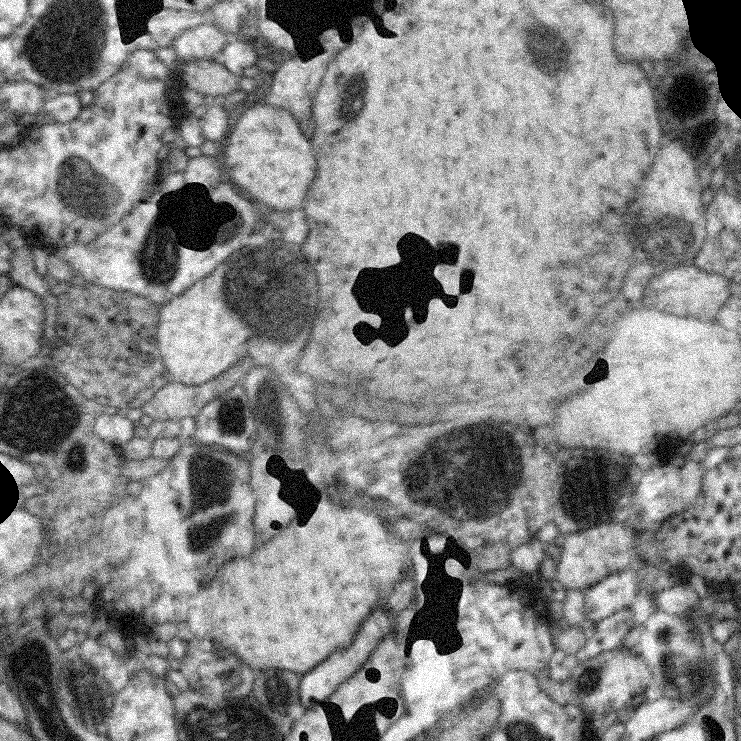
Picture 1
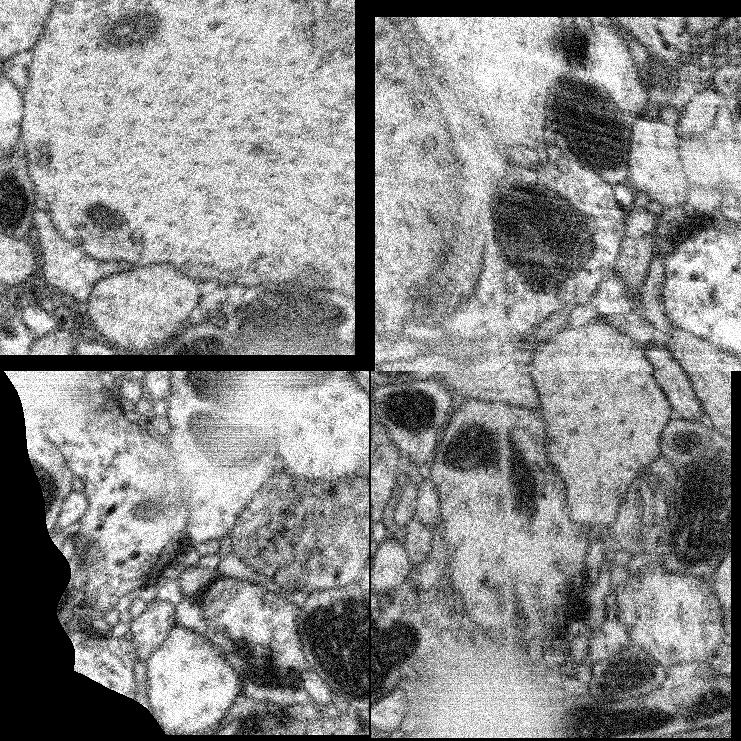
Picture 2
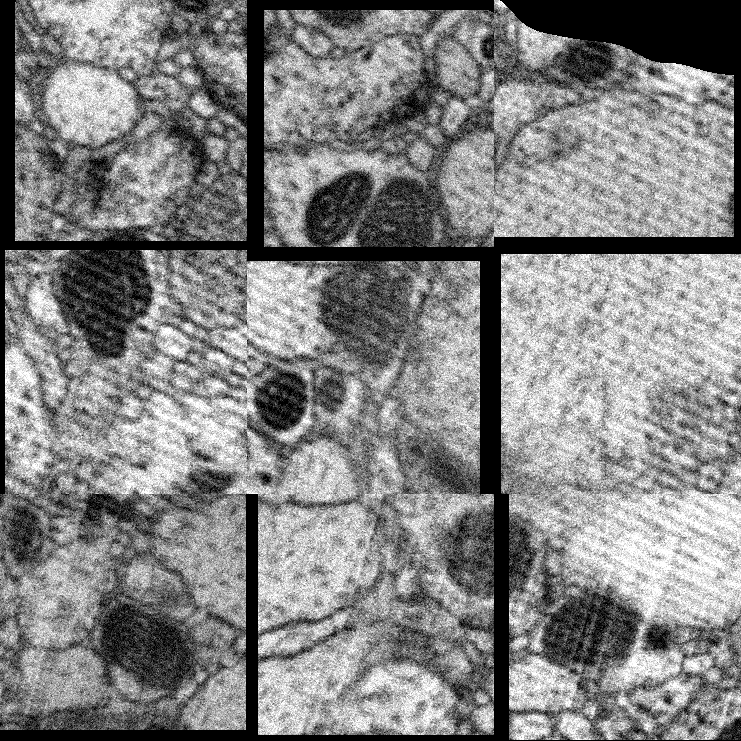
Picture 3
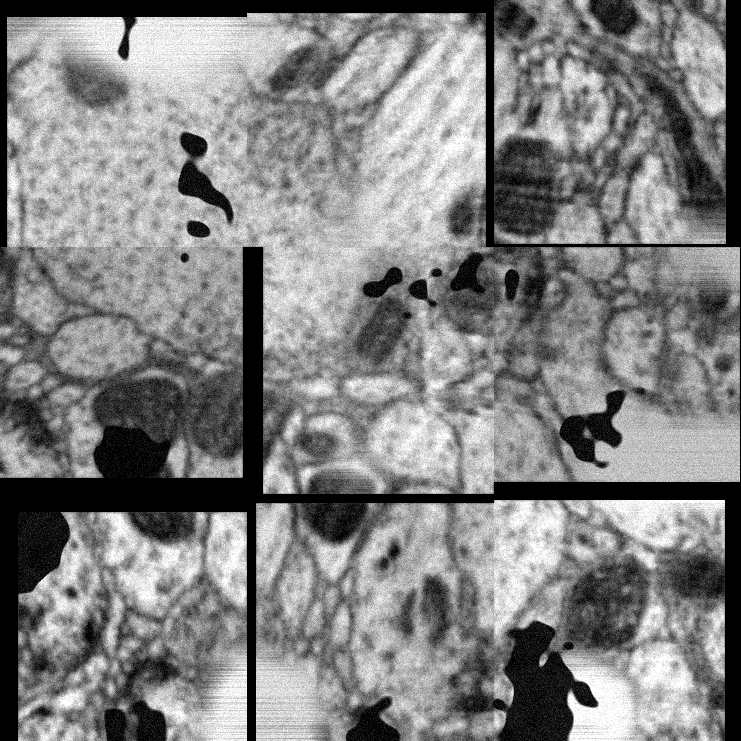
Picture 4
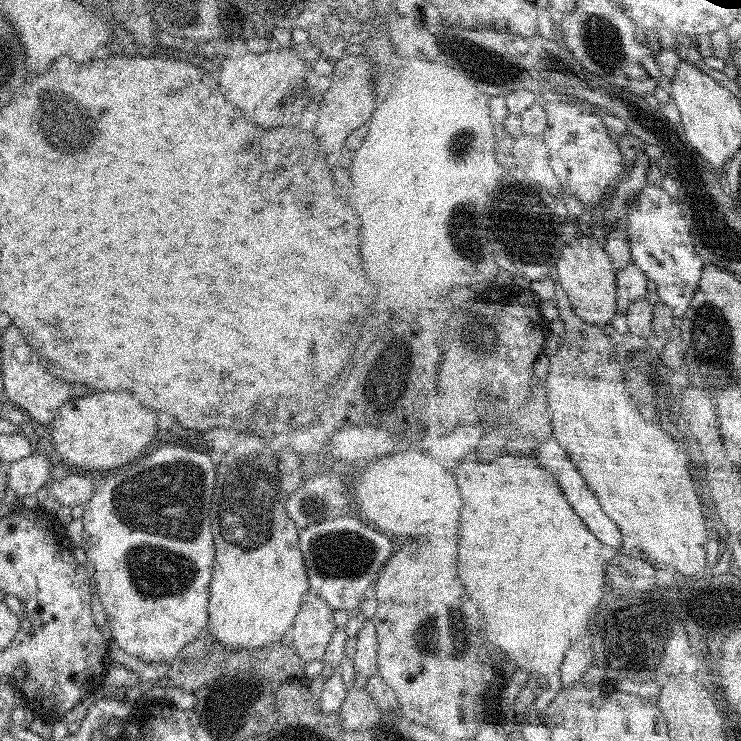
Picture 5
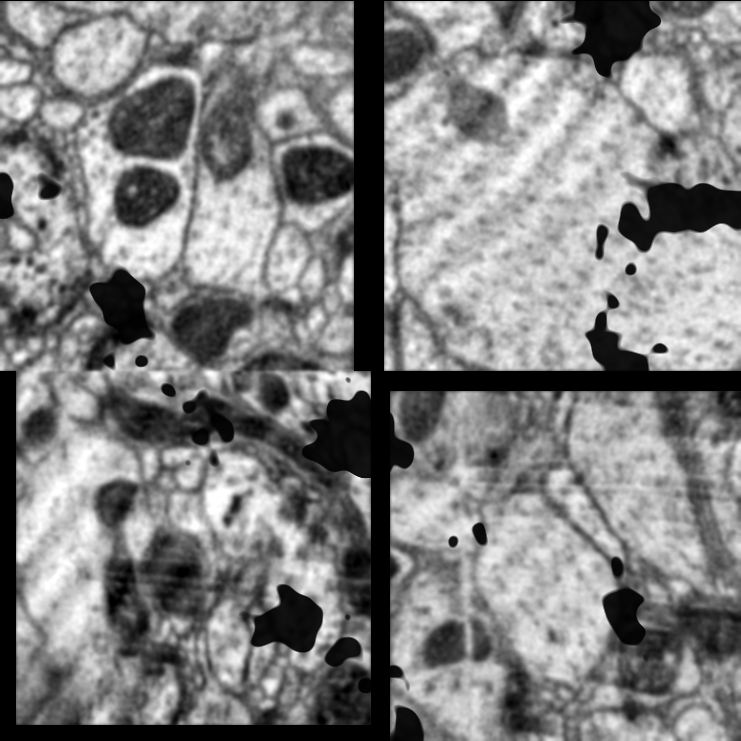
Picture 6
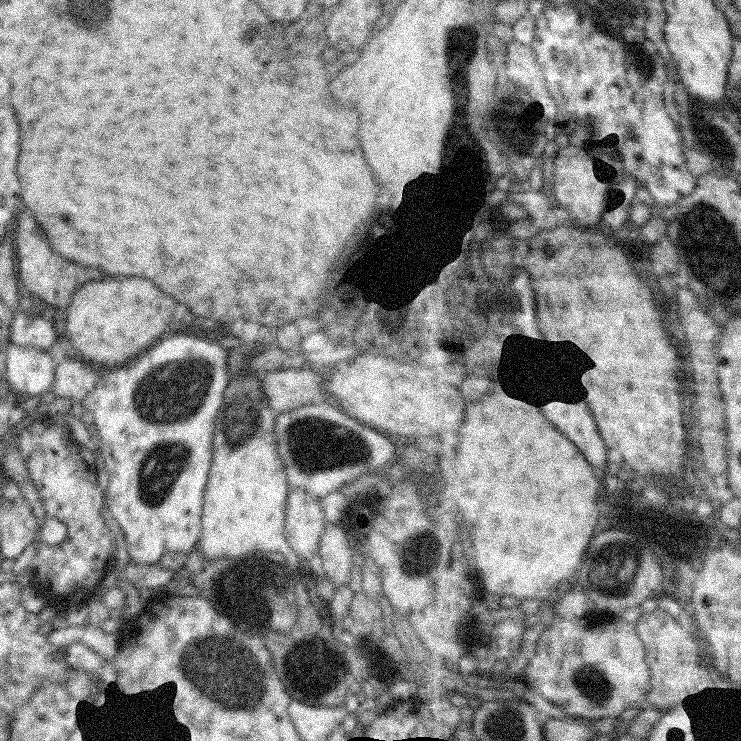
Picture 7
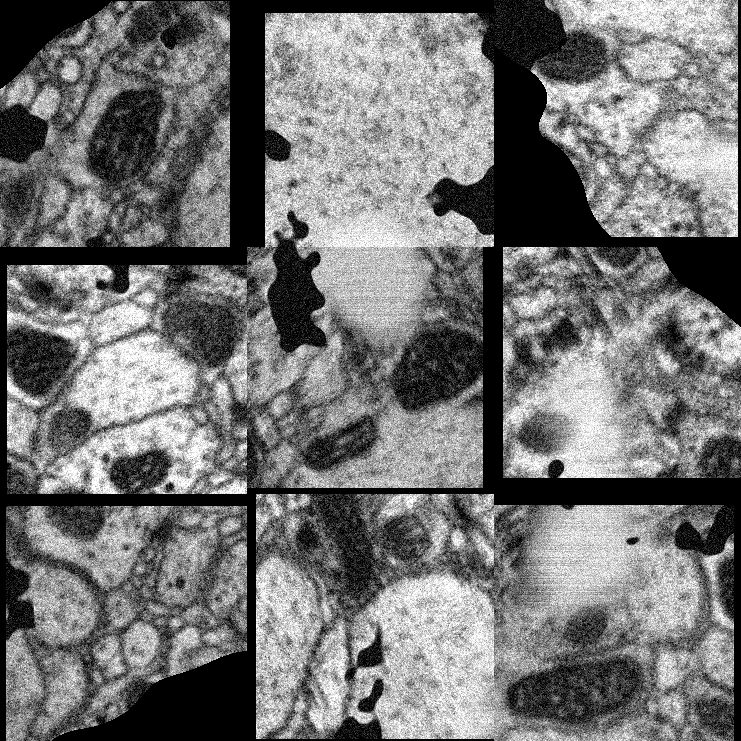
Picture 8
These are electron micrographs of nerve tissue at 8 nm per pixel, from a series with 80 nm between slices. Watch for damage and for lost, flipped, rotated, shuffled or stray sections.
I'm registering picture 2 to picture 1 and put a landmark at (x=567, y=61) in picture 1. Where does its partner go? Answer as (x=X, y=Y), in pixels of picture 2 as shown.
(x=160, y=12)

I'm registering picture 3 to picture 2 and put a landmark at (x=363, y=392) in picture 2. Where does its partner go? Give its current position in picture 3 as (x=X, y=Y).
(x=310, y=356)

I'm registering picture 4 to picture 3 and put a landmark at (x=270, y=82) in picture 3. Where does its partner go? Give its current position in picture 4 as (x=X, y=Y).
(x=51, y=596)

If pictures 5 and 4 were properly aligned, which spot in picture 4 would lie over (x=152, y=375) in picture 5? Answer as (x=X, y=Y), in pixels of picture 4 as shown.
(x=149, y=303)

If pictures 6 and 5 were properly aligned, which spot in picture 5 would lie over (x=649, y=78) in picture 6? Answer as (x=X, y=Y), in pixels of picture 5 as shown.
(x=251, y=80)

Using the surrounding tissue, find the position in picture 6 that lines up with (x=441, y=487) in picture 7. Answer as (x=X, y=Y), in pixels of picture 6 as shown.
(x=457, y=587)

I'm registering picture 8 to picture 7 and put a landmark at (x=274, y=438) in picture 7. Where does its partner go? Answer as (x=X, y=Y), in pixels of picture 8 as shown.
(x=55, y=391)

